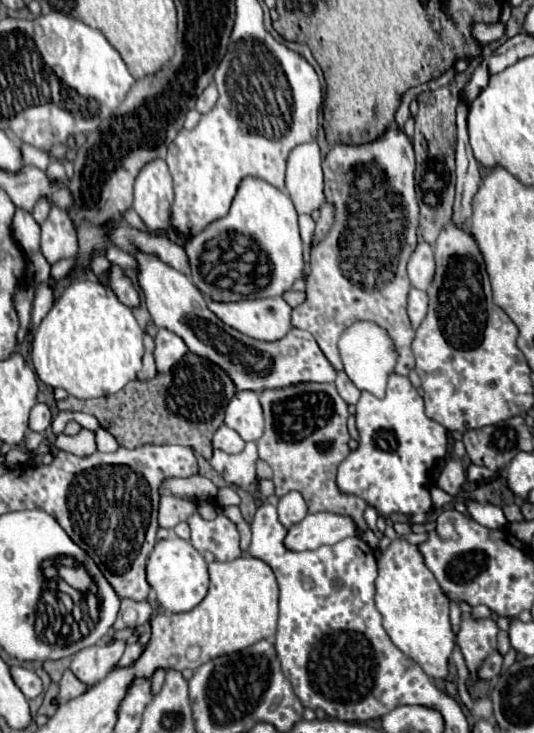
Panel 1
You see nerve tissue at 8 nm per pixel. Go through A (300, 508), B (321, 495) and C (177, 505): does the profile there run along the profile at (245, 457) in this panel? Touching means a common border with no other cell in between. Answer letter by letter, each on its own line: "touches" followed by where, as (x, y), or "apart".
A: apart
B: touches (257, 449)
C: apart

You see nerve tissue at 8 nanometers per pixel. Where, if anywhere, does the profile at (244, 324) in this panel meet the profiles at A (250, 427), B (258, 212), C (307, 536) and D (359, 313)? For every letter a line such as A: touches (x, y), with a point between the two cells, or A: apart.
A: apart
B: touches (242, 300)
C: apart
D: touches (291, 317)

